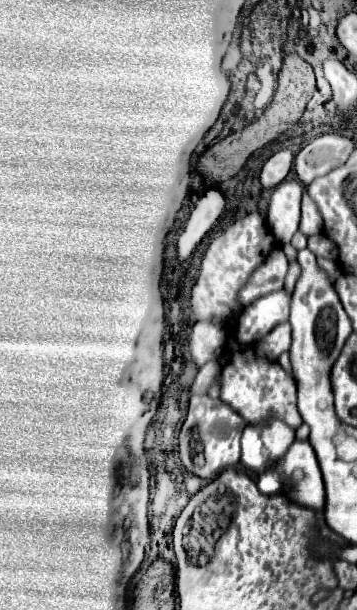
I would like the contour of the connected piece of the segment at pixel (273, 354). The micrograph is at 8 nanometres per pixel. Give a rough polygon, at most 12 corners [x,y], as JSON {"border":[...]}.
{"border":[[289,323],[257,341],[257,351],[267,359],[289,349]]}

